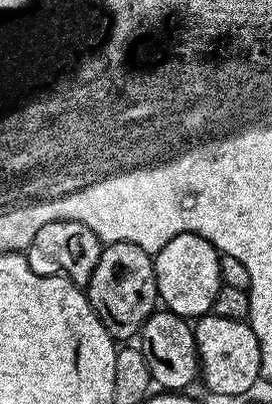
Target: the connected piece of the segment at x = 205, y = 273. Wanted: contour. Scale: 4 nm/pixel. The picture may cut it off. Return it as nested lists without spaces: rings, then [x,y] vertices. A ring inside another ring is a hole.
[[[179,234],[154,255],[159,301],[180,318],[195,320],[211,311],[220,287],[220,251],[197,234]]]

